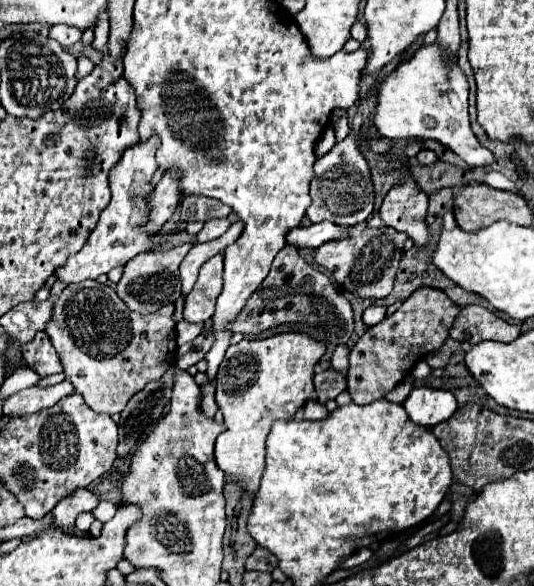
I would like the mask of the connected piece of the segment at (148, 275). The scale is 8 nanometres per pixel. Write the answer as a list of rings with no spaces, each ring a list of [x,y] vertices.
[[[184,243],[178,247],[172,247],[168,251],[150,251],[140,253],[134,259],[130,259],[124,267],[124,275],[116,285],[118,297],[138,313],[152,313],[158,311],[162,305],[174,303],[180,297],[180,279],[178,279],[178,265],[186,257],[186,253],[194,247],[194,243]]]

